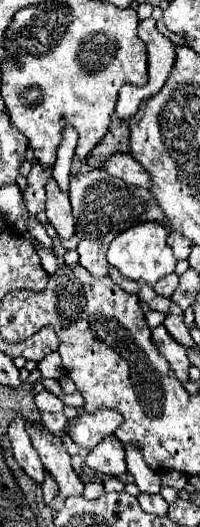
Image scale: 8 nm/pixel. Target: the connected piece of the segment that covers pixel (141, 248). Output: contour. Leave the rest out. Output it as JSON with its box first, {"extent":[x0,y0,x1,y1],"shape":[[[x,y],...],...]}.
{"extent":[107,223,177,285],"shape":[[[139,223],[117,235],[107,251],[109,265],[117,267],[123,277],[131,281],[145,281],[149,285],[155,285],[159,279],[175,271],[177,259],[173,255],[173,249],[167,245],[169,231],[161,223]]]}

